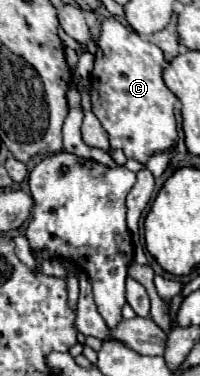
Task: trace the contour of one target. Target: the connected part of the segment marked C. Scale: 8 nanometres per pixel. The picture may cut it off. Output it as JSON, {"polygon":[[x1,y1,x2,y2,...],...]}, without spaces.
{"polygon":[[104,19,90,79,92,113,108,131,110,147,122,149,126,157,142,163,154,153,168,151,178,141,174,117,176,95,164,83,164,65,166,59,160,47,142,39,118,19]]}

